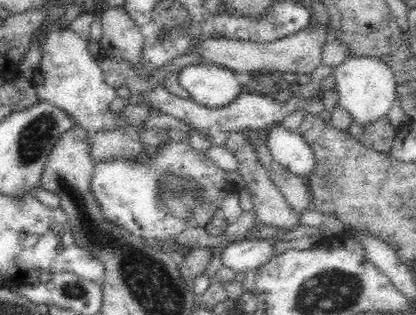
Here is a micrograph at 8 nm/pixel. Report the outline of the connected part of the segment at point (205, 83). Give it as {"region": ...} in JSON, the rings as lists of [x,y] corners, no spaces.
{"region":[[[206,63],[188,64],[184,66],[178,75],[178,83],[182,89],[186,89],[192,101],[198,105],[209,108],[219,108],[228,105],[242,92],[241,84],[232,75],[232,70],[224,69],[220,65],[210,65]]]}

